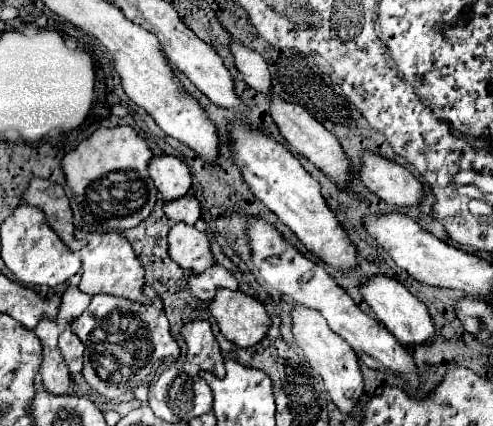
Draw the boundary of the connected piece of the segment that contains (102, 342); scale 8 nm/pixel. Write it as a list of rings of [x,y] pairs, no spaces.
[[[95,295],[83,315],[71,323],[71,329],[85,345],[85,381],[109,399],[117,399],[145,381],[155,363],[179,357],[179,345],[169,333],[163,301],[143,305],[115,295]]]

